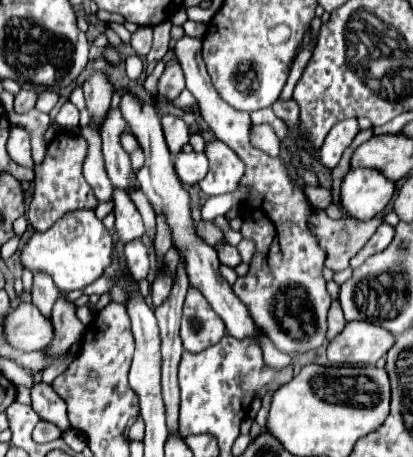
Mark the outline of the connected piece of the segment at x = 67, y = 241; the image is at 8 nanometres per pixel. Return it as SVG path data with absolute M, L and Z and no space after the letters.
M91 209L71 211L65 213L45 233L33 233L19 251L19 263L33 275L49 273L61 293L83 289L85 285L97 281L105 267L111 265L111 233L103 227Z

